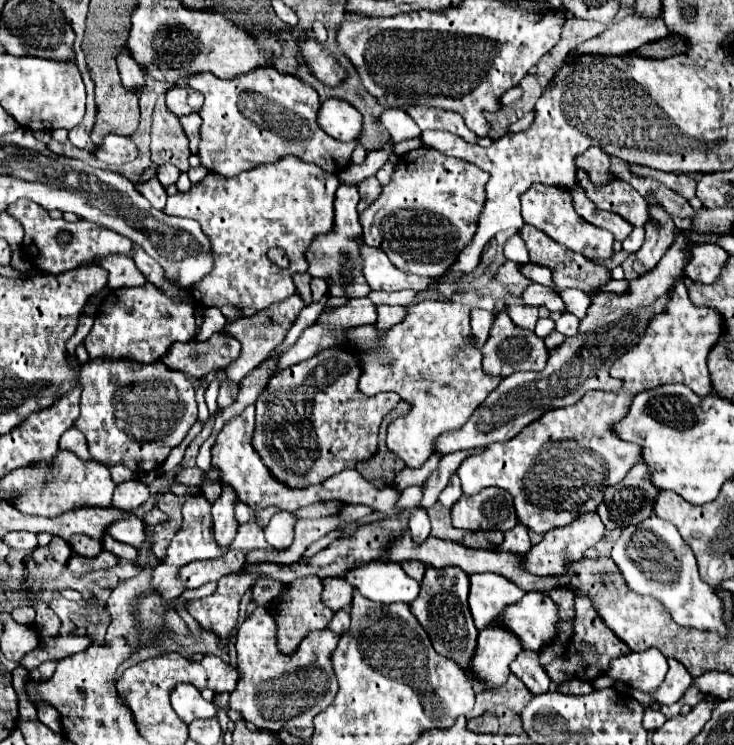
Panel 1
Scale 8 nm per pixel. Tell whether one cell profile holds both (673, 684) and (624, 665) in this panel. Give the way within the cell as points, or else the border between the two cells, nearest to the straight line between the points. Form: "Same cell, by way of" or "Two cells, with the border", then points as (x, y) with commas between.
Two cells, with the border (629, 689), (637, 689), (643, 692), (656, 691), (656, 689), (663, 683), (663, 680), (665, 679), (665, 674), (668, 670), (668, 659)

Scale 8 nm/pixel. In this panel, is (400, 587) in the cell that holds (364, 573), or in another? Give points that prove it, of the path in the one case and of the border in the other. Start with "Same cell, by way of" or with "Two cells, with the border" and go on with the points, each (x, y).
Same cell, by way of (382, 577)

